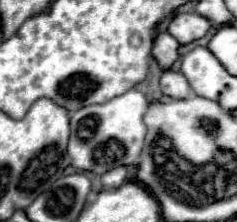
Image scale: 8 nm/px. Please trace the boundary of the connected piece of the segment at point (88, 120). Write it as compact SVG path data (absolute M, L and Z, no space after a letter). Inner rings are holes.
M133 88L107 104L83 106L83 110L75 110L71 114L71 138L67 148L71 164L77 170L87 170L93 174L105 174L115 166L135 166L147 134L147 126L143 124L147 106L149 100Z

